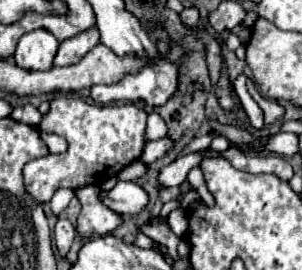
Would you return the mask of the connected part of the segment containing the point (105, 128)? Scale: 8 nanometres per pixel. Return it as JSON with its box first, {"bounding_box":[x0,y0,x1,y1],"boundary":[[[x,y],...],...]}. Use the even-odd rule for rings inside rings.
{"bounding_box":[24,98,148,202],"boundary":[[[54,98],[50,112],[42,118],[40,130],[46,134],[60,134],[68,140],[68,150],[62,154],[48,154],[32,160],[24,168],[26,192],[42,202],[50,202],[58,188],[78,190],[88,184],[102,184],[106,178],[116,176],[124,166],[142,156],[146,146],[144,128],[148,114],[134,104],[124,106],[92,106],[80,98]]]}

